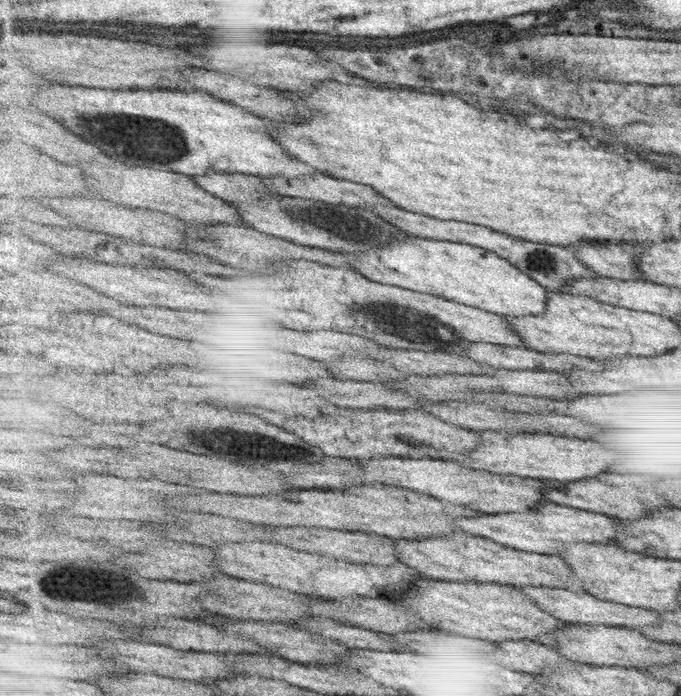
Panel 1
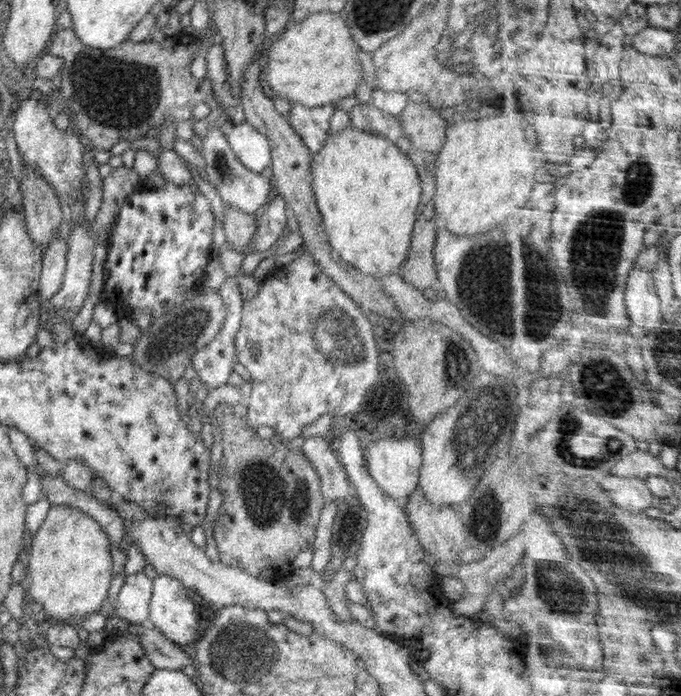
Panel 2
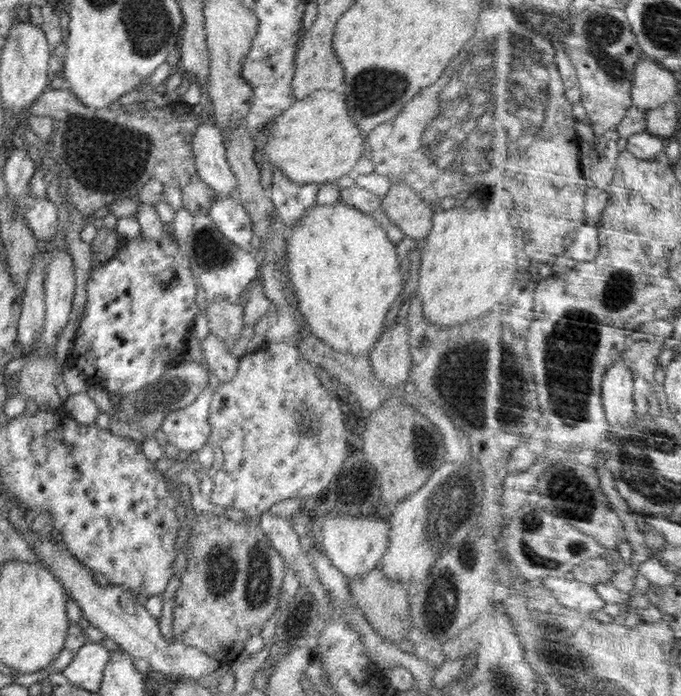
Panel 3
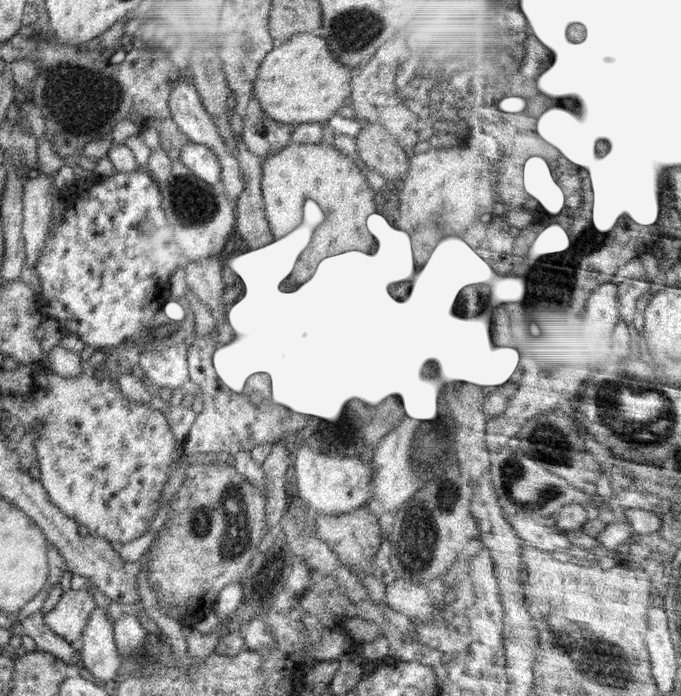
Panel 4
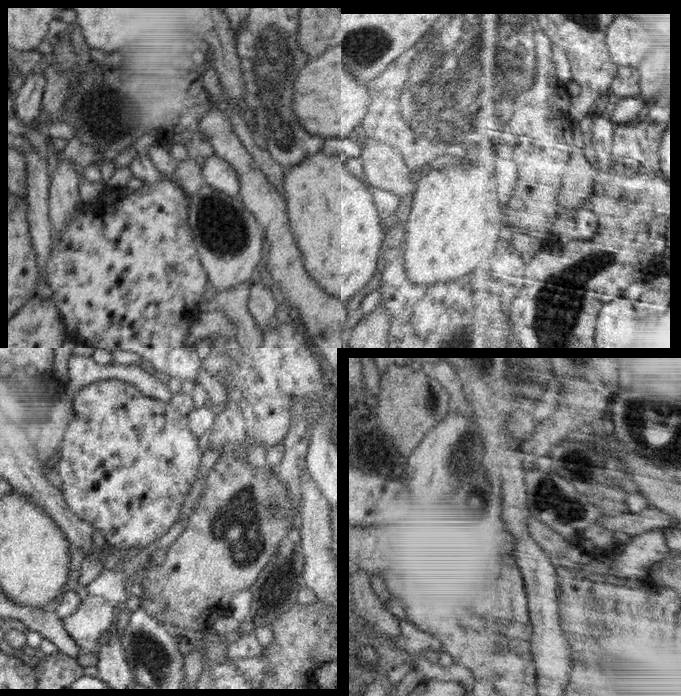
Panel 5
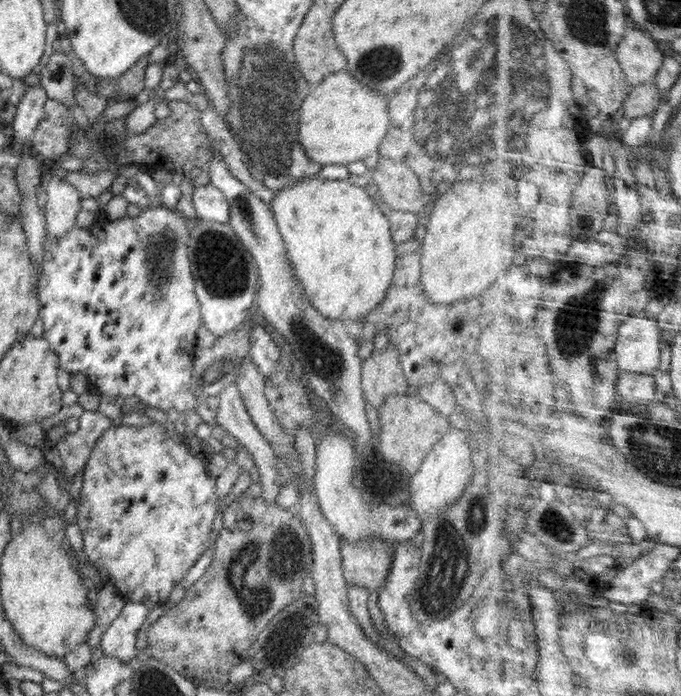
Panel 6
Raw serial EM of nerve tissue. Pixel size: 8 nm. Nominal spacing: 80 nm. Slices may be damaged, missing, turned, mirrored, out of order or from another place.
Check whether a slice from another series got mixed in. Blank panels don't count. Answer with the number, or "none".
1

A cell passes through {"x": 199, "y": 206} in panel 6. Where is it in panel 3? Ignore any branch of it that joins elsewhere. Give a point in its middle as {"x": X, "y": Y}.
{"x": 234, "y": 223}

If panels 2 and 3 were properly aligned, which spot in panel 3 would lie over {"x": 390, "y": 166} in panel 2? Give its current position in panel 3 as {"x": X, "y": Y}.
{"x": 375, "y": 253}

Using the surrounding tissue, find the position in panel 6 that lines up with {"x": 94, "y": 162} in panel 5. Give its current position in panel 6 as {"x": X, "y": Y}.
{"x": 91, "y": 195}

